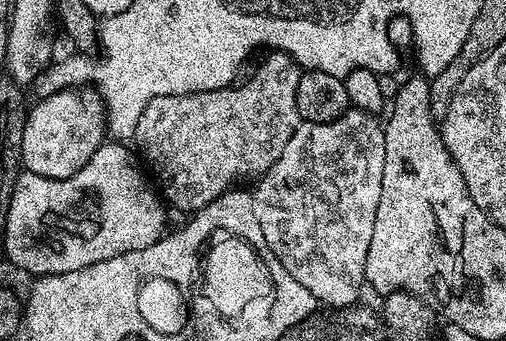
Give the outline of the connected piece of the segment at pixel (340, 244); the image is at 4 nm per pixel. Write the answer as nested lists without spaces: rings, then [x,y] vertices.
[[[348,107],[341,118],[333,122],[300,122],[293,138],[289,138],[285,150],[281,150],[281,158],[273,162],[273,166],[268,172],[263,173],[259,184],[253,188],[253,199],[251,210],[255,214],[255,224],[259,227],[259,235],[262,243],[269,250],[273,250],[275,260],[285,266],[309,294],[320,304],[329,308],[349,308],[356,303],[359,291],[365,288],[365,257],[369,255],[369,242],[373,238],[373,222],[377,218],[377,202],[381,202],[381,178],[385,174],[385,134],[383,124],[378,115],[364,112],[361,108]]]

